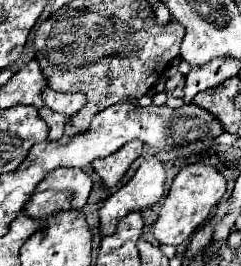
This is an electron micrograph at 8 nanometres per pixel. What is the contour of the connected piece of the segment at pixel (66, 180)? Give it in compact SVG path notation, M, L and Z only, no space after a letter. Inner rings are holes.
M77 167L53 169L33 191L23 211L29 217L43 219L55 211L83 209L91 193L91 177Z

